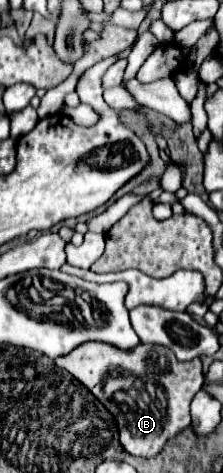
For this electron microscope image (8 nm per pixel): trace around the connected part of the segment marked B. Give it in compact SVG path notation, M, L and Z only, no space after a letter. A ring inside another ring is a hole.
M90 341L90 343L78 345L72 353L58 357L54 363L66 369L86 389L90 389L92 395L114 415L116 427L120 433L120 443L124 451L128 451L134 457L156 457L164 449L164 443L168 443L170 437L178 435L190 425L190 401L204 385L200 359L180 363L170 349L148 349L148 345L144 343L134 347L132 351L122 351L108 343ZM110 383L114 383L116 389L106 391L106 385Z

